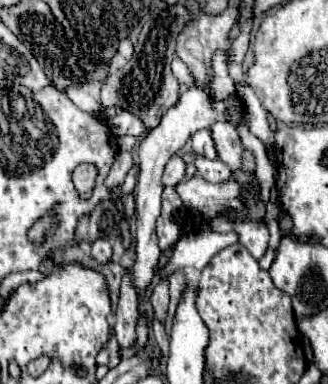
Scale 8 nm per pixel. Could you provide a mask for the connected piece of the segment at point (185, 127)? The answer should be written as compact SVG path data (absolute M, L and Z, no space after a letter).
M215 50L213 58L211 58L211 80L205 82L203 86L193 84L191 88L185 88L179 96L179 100L163 114L161 122L149 130L145 134L145 138L141 140L139 146L139 158L141 158L141 172L139 172L139 180L135 186L135 202L137 202L137 258L133 264L133 276L135 276L135 290L139 300L145 298L145 292L149 290L153 276L155 276L155 266L159 264L159 256L161 250L157 250L157 236L155 236L155 222L157 222L157 214L161 214L161 170L165 168L165 164L171 160L173 154L177 154L185 142L201 128L209 128L215 122L227 122L231 120L227 114L227 106L225 100L229 98L229 94L235 92L235 84L229 76L229 68L227 68L227 52L225 50Z

